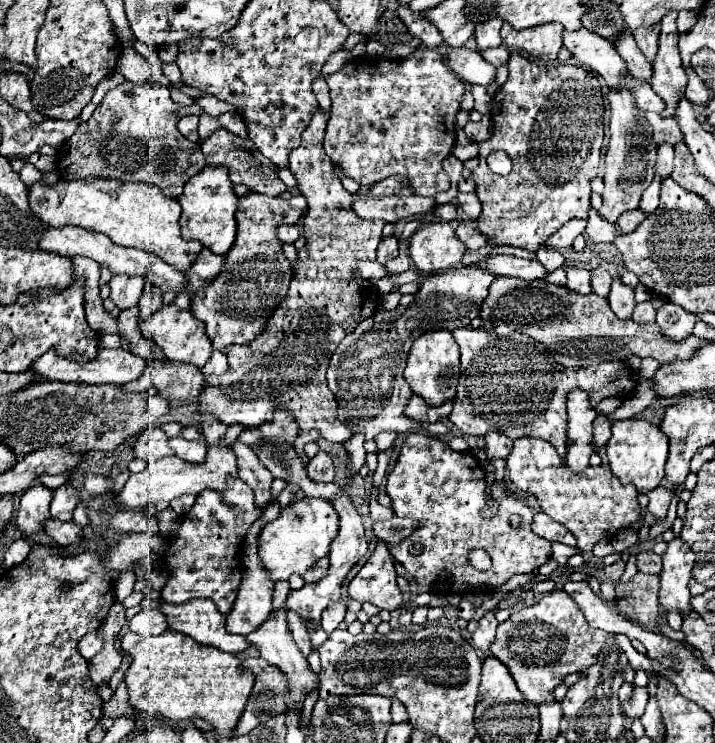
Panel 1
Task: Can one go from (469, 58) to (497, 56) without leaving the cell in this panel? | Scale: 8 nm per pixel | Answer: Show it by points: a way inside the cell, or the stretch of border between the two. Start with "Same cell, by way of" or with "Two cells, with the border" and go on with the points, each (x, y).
Two cells, with the border (479, 50), (479, 52), (482, 54), (482, 57), (488, 63), (491, 63), (492, 65), (494, 65), (494, 67), (497, 68)

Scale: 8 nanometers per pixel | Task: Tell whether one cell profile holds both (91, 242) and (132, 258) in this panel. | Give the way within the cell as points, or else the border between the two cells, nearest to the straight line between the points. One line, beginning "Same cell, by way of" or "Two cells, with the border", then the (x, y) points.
Same cell, by way of (112, 259)

